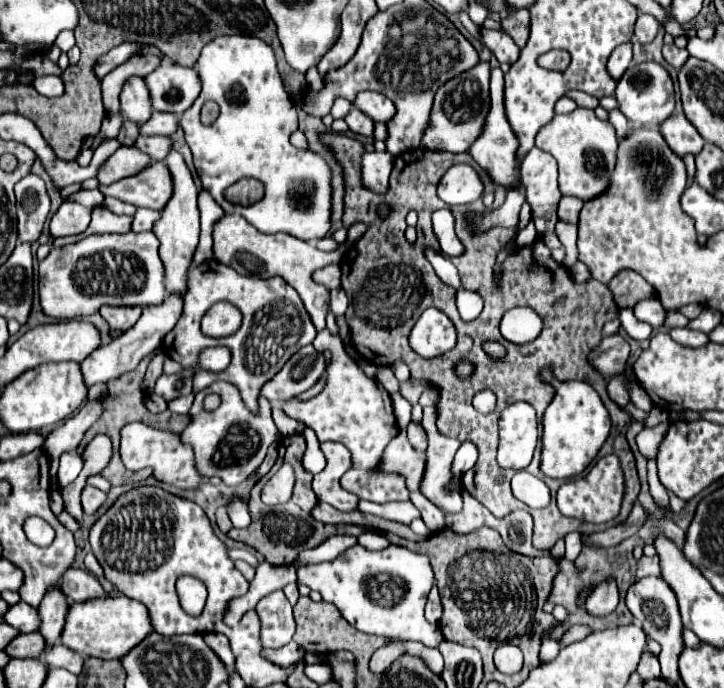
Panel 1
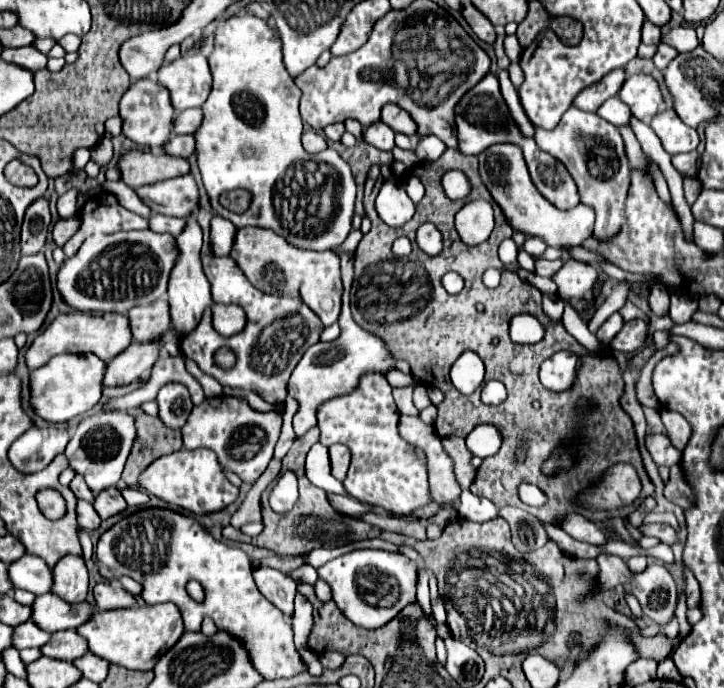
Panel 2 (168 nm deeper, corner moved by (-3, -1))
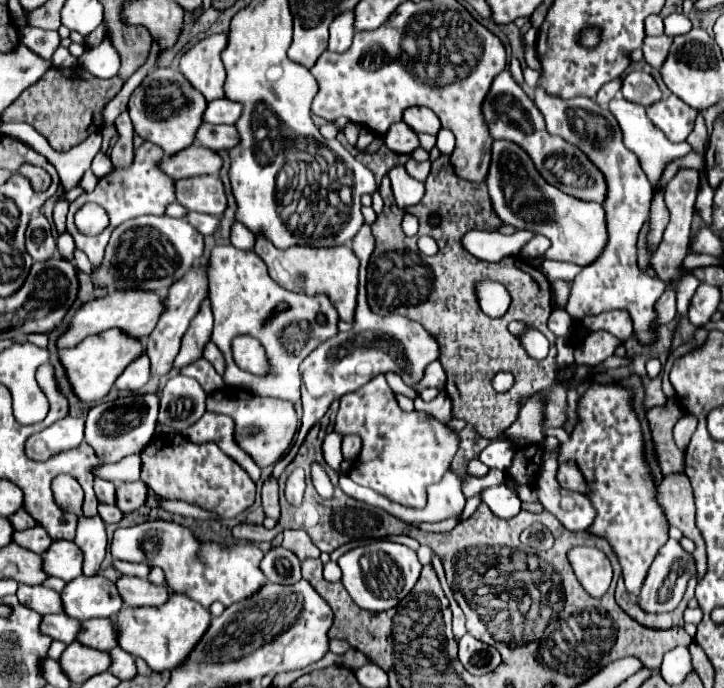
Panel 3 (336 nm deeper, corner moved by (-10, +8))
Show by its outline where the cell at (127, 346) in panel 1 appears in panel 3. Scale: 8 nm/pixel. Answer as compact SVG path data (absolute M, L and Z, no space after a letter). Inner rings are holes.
M146 354L136 358L116 380L116 388L124 392L136 392L140 390L150 378L150 360Z

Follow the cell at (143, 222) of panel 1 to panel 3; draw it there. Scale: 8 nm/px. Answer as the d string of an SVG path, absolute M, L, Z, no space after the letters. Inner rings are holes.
M188 212L186 220L204 236L212 236L220 228L220 218L210 216L210 214L200 214L200 212Z

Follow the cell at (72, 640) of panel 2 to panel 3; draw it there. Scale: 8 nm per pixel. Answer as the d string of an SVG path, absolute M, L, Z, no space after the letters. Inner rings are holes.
M92 618L82 622L78 642L96 650L110 650L118 646L118 628L110 618Z

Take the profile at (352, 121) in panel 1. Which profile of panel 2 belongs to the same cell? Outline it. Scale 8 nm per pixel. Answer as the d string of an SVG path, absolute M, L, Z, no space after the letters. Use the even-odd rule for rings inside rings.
M377 121L375 125L369 125L363 131L363 141L375 145L377 149L385 149L385 151L391 151L395 147L393 137L395 137L395 131L387 127L383 121Z

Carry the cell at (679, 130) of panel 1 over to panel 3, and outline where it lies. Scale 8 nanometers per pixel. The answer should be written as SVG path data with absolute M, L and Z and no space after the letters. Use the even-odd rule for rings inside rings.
M670 94L668 98L662 98L646 108L646 116L658 126L670 142L684 142L690 134L690 128L694 128L696 110L684 104L678 96Z

